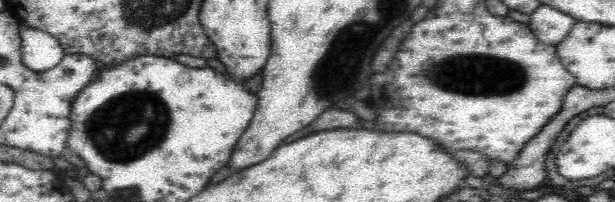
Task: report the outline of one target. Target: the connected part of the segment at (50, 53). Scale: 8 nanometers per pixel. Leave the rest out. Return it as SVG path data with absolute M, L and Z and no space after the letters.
M19 23L21 61L32 72L52 70L63 59L63 46L48 33Z

